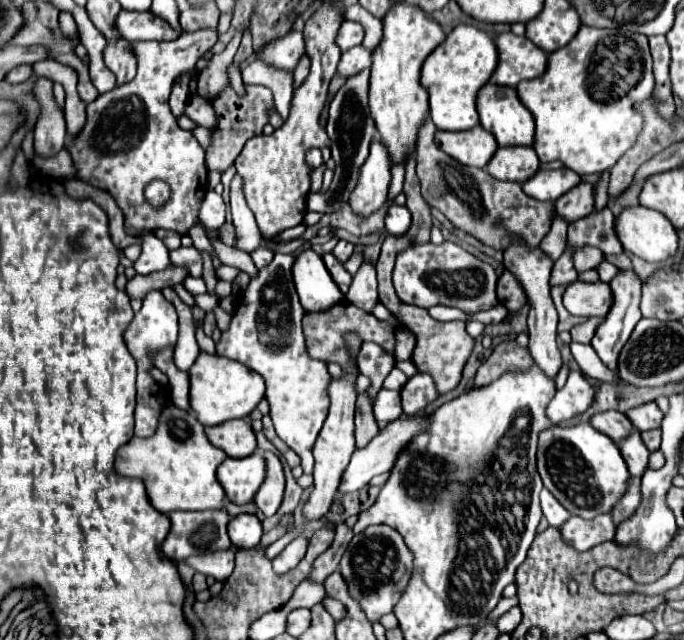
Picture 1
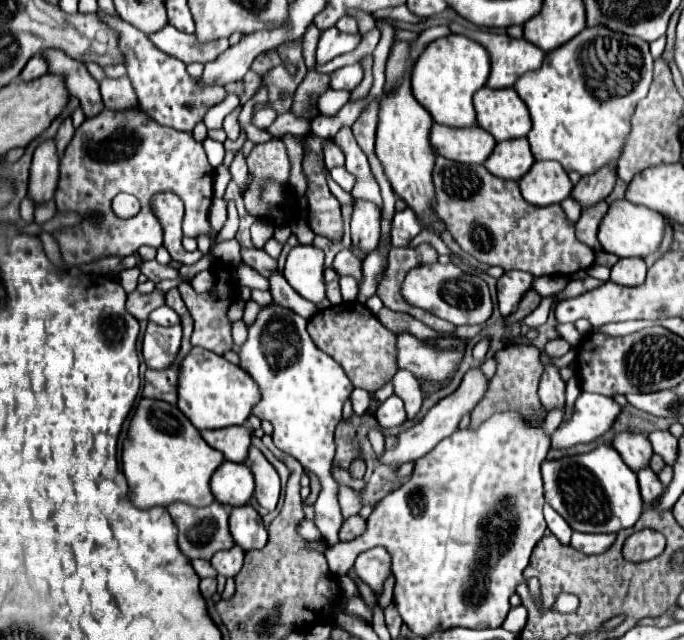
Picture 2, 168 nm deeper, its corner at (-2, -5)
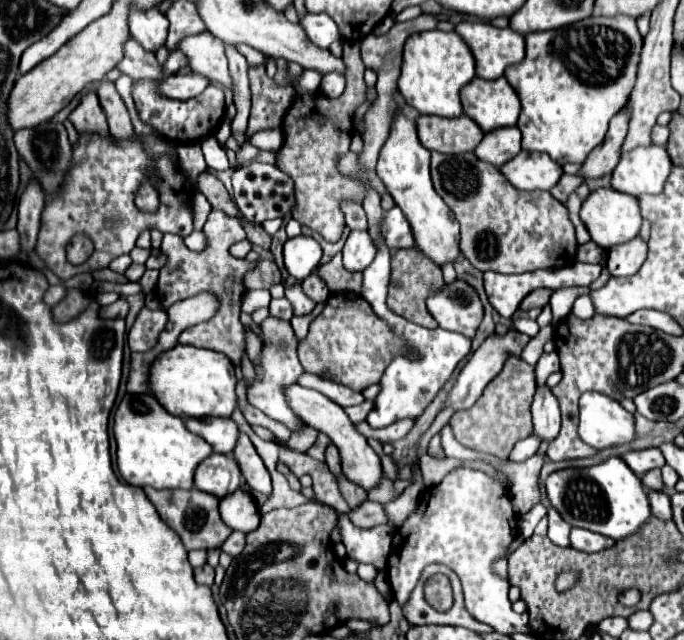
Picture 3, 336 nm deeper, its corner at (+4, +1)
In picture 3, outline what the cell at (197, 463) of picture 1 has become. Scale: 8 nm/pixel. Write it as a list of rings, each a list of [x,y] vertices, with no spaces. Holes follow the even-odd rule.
[[[126,394],[122,398],[122,402],[114,414],[114,438],[118,444],[116,464],[118,464],[120,476],[128,484],[140,486],[140,488],[152,486],[156,490],[174,490],[174,488],[192,490],[194,488],[194,472],[196,472],[198,464],[212,454],[212,446],[204,438],[192,434],[184,426],[182,418],[176,418],[170,412],[166,412],[164,406],[152,394]]]

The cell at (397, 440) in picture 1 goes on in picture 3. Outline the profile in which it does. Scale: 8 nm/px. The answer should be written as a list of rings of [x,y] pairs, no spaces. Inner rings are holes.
[[[510,330],[506,336],[496,336],[496,334],[492,334],[490,338],[486,338],[484,344],[468,358],[468,362],[466,362],[464,368],[460,370],[460,374],[458,374],[452,390],[448,392],[448,398],[446,398],[444,406],[442,406],[442,410],[444,410],[444,408],[452,408],[452,410],[472,408],[474,402],[482,396],[486,384],[502,370],[506,358],[508,358],[510,354],[520,354],[522,348],[524,348],[528,342],[530,342],[530,336],[520,334],[520,332],[514,332],[514,330]]]

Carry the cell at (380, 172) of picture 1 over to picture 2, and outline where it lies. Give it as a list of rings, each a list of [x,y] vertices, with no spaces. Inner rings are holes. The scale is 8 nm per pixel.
[[[358,200],[352,214],[352,246],[370,254],[380,242],[380,210],[376,204]]]

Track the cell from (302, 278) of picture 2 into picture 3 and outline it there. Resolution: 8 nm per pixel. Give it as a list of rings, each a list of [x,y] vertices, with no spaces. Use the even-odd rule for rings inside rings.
[[[296,236],[284,244],[284,266],[292,278],[298,282],[308,278],[322,258],[322,248],[314,238]]]

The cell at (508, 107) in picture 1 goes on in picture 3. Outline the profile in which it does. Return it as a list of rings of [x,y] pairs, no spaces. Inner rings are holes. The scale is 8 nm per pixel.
[[[504,76],[496,80],[474,78],[462,88],[460,98],[464,114],[474,118],[474,122],[478,122],[484,132],[516,126],[518,122],[520,100]]]

